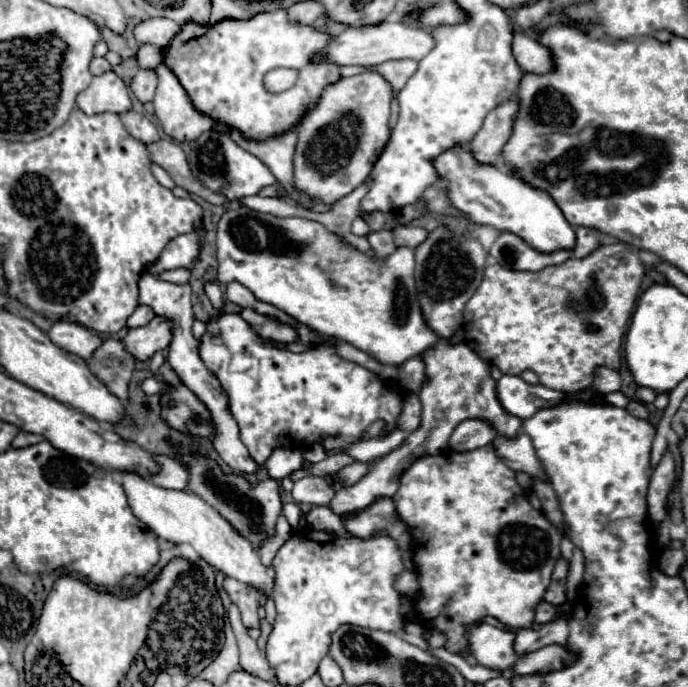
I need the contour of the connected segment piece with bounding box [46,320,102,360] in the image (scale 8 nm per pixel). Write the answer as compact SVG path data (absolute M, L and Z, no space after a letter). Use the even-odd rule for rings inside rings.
M68 320L54 322L54 326L46 330L46 334L52 340L52 344L84 360L90 358L92 352L102 344L102 338L96 336L92 330L88 330L86 326L80 326L78 322L68 322Z

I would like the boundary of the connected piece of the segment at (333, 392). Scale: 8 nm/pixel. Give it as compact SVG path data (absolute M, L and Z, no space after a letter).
M222 314L218 320L208 322L208 332L200 342L200 356L226 390L230 398L230 412L240 426L240 438L250 456L260 466L268 460L270 452L276 446L292 446L294 442L320 442L322 436L336 436L324 442L324 448L336 454L356 442L358 436L378 418L388 422L388 428L384 432L396 428L396 418L402 406L402 394L396 390L396 386L386 386L374 372L354 362L342 360L330 346L314 346L314 350L304 354L280 350L270 342L264 342L238 314Z

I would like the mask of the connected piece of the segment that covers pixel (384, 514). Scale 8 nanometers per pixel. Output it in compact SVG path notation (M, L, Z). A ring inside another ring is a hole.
M380 498L364 512L344 518L344 526L356 538L372 538L372 534L384 532L394 538L400 552L406 552L410 548L408 526L398 518L390 498Z

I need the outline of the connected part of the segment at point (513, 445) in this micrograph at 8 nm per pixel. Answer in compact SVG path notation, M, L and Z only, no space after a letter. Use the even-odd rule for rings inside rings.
M520 432L512 438L508 436L496 436L492 440L492 446L498 454L498 458L512 470L520 470L530 474L532 478L546 478L540 460L536 458L532 440L528 438L528 434Z

